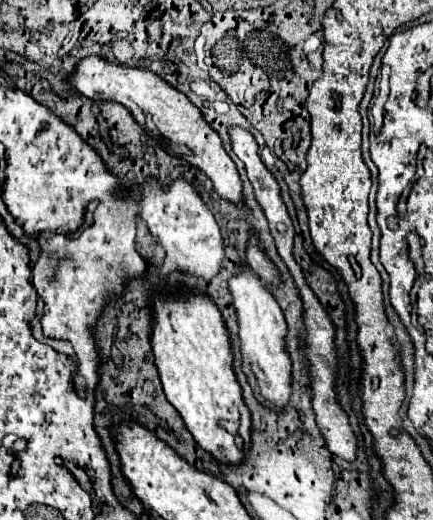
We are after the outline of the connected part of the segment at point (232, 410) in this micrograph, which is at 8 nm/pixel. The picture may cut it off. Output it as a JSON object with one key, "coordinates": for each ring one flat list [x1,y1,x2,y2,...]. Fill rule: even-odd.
{"coordinates":[[205,295,167,299,165,303,153,303,153,309,153,353,167,401,179,411,201,449,211,453,219,463,239,465,239,459,251,447,251,411,243,401,243,391,233,369,233,349,225,319],[221,421,239,425,239,433,245,439,243,451,237,447,235,435]]}

